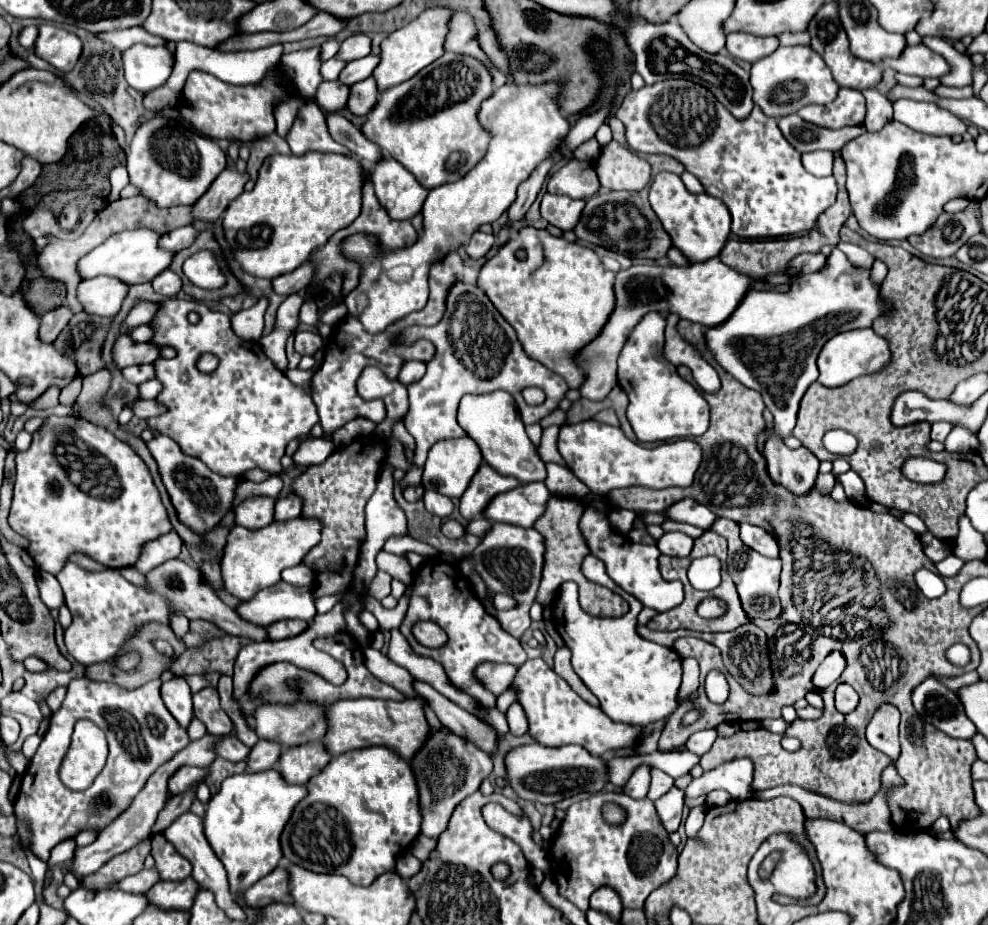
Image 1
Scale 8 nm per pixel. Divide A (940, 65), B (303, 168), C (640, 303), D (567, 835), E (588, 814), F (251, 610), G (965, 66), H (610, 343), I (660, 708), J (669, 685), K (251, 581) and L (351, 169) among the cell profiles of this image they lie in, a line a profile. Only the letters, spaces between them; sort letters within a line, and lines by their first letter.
A
B L
C H
D E
F
G
I J
K

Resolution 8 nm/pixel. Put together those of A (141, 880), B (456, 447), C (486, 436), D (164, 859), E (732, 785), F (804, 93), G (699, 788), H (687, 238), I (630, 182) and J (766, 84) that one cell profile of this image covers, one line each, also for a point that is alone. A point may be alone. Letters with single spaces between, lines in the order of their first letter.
A
B
C
D
E G
F J
H
I

